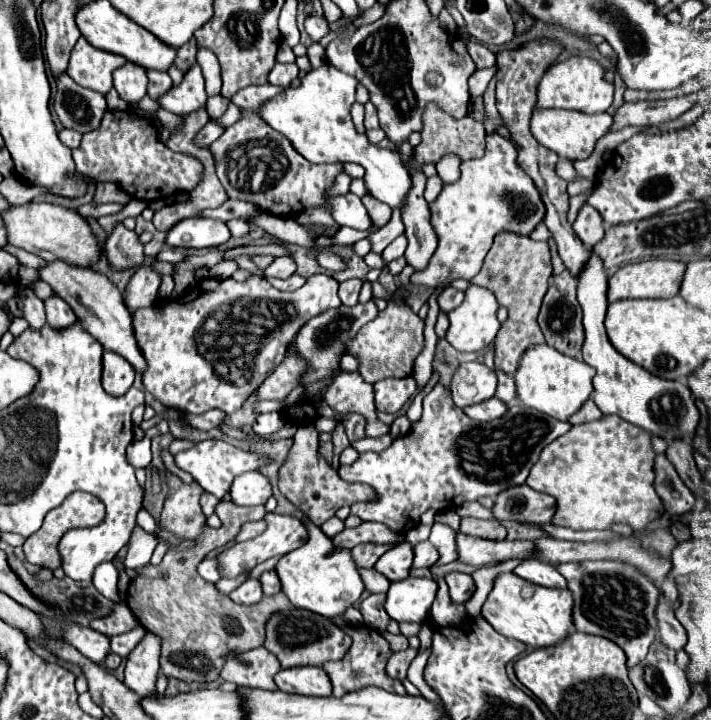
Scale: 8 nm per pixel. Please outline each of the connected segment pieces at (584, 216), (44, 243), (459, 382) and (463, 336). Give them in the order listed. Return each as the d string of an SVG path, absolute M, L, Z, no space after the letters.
M583 204L577 214L577 220L573 224L573 230L587 248L593 248L605 232L603 218L599 216L599 212L595 212L595 208L591 208L589 204Z
M29 202L21 206L9 206L1 212L9 244L23 248L41 256L43 260L69 260L77 266L91 266L99 258L97 238L91 232L85 218L81 218L75 210L47 204L47 202Z
M465 362L457 368L449 390L459 408L479 404L495 396L497 374L481 362Z
M469 284L467 292L465 292L465 300L459 308L455 308L453 312L449 312L449 330L447 330L447 342L457 348L459 352L479 352L483 348L487 348L499 328L501 328L501 322L497 320L497 310L499 310L499 302L495 298L495 294L489 290L489 288L483 288L483 286L477 286L477 284Z

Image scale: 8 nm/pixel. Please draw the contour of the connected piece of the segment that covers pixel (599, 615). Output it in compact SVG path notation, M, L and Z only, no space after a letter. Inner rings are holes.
M597 560L597 562L571 562L557 566L573 592L573 624L575 630L613 640L627 654L627 666L639 664L651 642L657 638L657 622L653 608L657 606L655 584L625 562Z

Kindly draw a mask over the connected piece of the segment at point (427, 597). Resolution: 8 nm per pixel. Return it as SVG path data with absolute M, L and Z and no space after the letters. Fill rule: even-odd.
M405 578L393 582L387 592L387 614L397 622L425 622L437 594L437 582L431 578Z

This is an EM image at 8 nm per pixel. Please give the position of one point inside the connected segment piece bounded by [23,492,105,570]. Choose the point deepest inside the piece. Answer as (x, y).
(79, 509)

